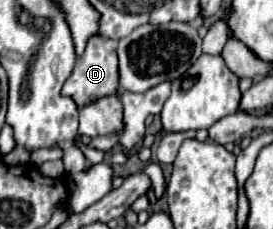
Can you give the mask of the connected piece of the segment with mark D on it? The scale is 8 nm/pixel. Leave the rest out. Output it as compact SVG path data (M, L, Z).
M101 35L89 39L83 57L77 59L63 93L69 95L79 107L89 101L109 95L119 89L117 69L117 41Z

